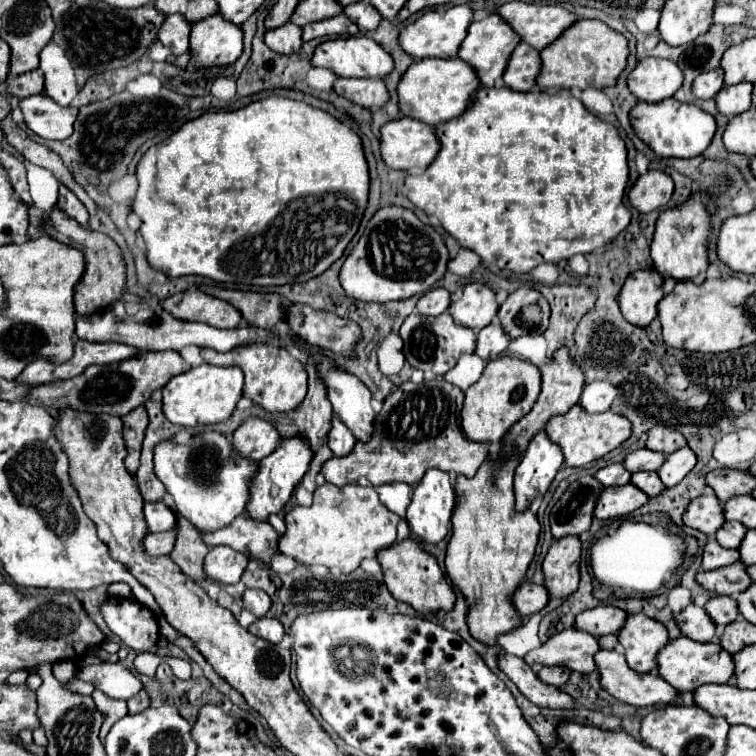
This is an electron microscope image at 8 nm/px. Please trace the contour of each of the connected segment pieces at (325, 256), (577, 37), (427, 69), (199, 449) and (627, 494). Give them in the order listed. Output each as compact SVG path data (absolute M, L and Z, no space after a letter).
M270 96L252 102L234 112L208 112L200 118L186 122L180 130L176 130L176 134L172 134L160 144L154 144L144 152L144 156L136 166L136 178L138 178L138 192L132 204L132 212L138 214L142 220L138 232L146 242L146 258L154 270L164 272L168 278L206 276L214 282L232 282L232 284L250 284L250 286L282 286L292 282L306 282L310 278L316 278L332 262L336 262L344 254L348 242L358 232L366 208L368 182L370 182L368 164L362 152L362 142L356 132L352 132L346 124L338 122L336 118L332 118L322 110L280 96Z
M578 20L570 28L562 32L558 40L554 40L550 46L546 46L540 52L542 58L542 70L536 78L536 84L540 88L578 88L584 90L584 84L594 86L594 88L606 88L614 86L618 74L626 66L626 56L628 56L628 40L608 28L600 20Z
M424 58L412 62L398 82L398 106L404 116L438 126L464 112L478 86L476 72L460 58Z
M210 430L194 436L188 446L178 446L174 442L156 446L154 470L174 498L176 512L200 534L208 534L228 526L238 514L244 512L248 500L248 482L256 472L256 466L252 460L240 458L232 450L226 436Z
M634 484L608 486L604 494L600 494L600 502L596 506L596 518L602 520L622 518L626 514L632 514L636 508L644 506L648 500L650 500L648 494L644 494Z

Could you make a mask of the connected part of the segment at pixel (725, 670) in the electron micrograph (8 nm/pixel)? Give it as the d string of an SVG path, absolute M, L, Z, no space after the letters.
M680 636L672 642L668 642L668 646L664 646L664 650L660 650L658 654L658 674L662 678L666 678L676 690L686 692L686 690L696 690L702 684L712 684L712 682L730 682L736 674L734 670L734 656L728 654L720 644L716 642L696 642L692 638Z

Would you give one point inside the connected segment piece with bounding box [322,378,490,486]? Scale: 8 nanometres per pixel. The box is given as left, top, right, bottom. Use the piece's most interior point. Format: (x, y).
(419, 427)

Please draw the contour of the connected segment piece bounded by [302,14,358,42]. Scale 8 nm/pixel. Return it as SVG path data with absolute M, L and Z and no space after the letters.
M346 14L306 24L302 30L304 30L302 38L306 42L312 40L312 38L318 38L318 36L334 36L334 34L338 34L338 36L356 36L358 34L358 26Z

